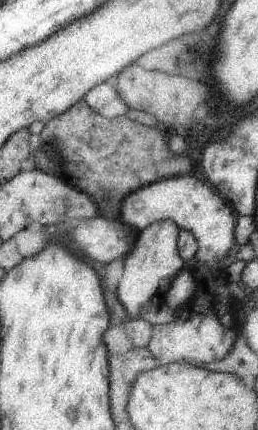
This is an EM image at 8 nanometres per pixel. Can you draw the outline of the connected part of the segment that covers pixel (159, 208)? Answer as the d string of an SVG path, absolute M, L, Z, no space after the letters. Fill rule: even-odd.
M184 175L164 178L139 187L136 191L125 195L121 201L119 217L123 223L132 225L134 229L138 229L138 231L144 229L147 225L154 223L156 219L170 220L179 229L188 230L197 241L197 250L192 261L194 272L191 273L196 286L193 298L180 309L173 311L174 319L172 321L165 324L151 324L151 336L147 348L158 366L179 361L198 364L222 359L232 348L232 344L239 334L239 323L233 308L234 299L227 290L228 281L221 267L223 257L236 247L232 231L235 227L234 217L232 217L230 203L220 198L221 195L208 182Z

